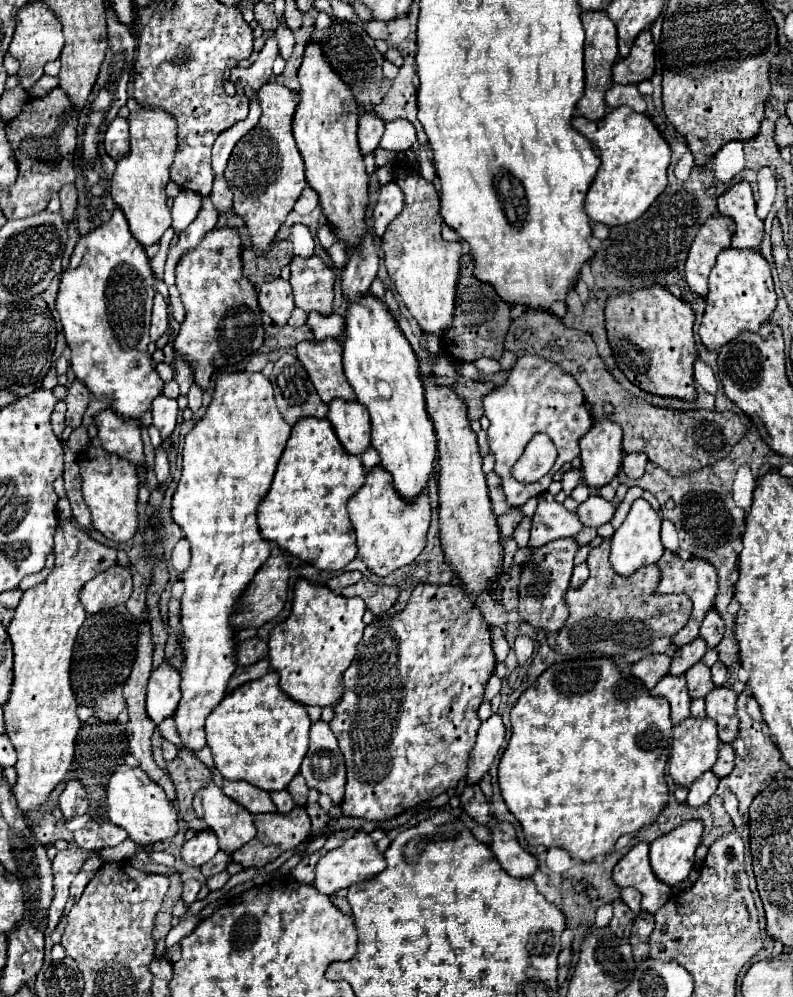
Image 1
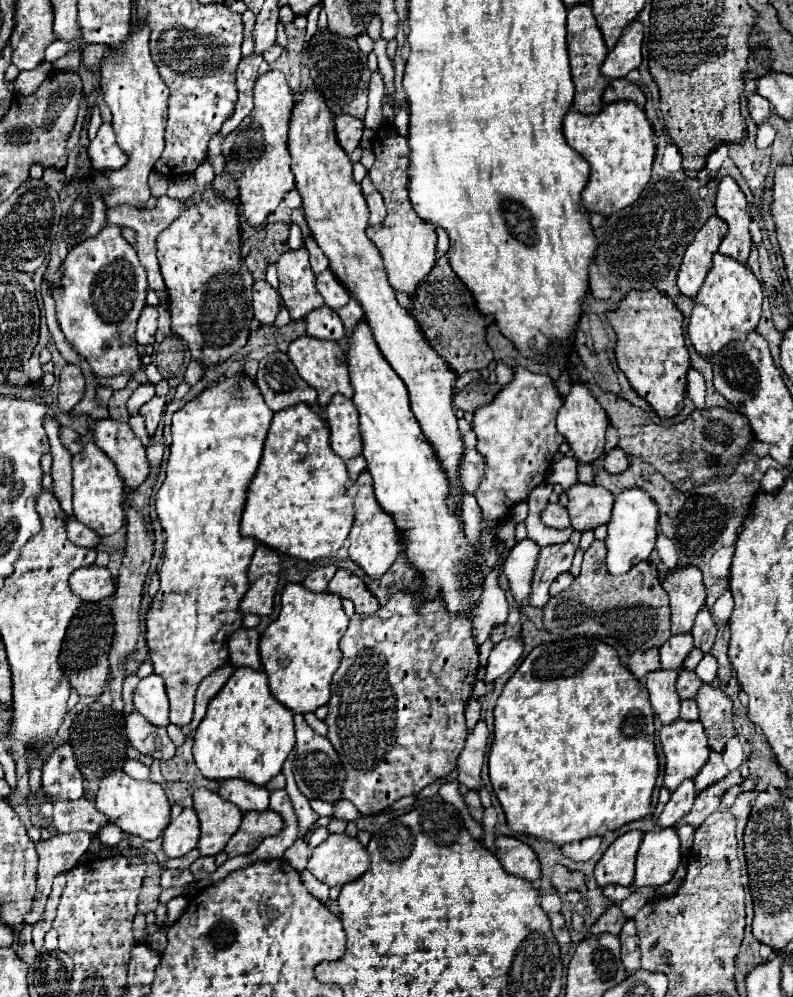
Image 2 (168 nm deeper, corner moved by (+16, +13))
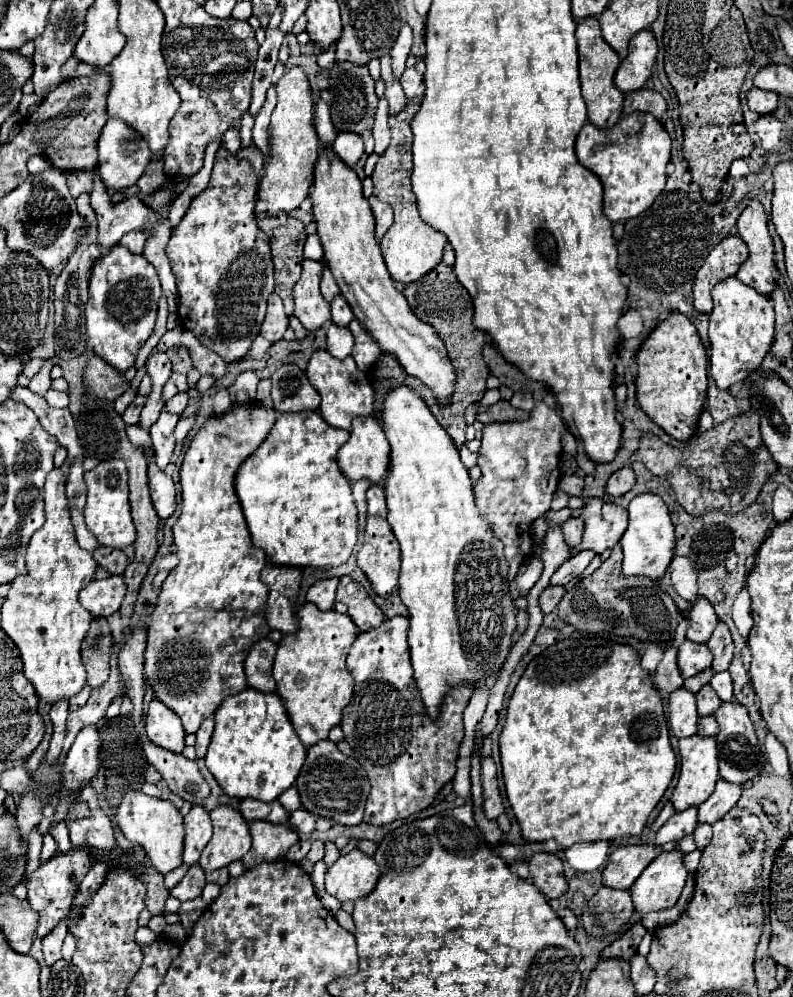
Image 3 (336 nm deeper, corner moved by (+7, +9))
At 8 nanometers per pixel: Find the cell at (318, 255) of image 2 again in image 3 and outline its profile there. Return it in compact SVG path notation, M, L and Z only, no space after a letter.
M325 265L325 271L323 271L321 293L323 293L323 297L325 297L327 303L331 303L335 299L335 295L339 293L339 287L337 287L337 283L335 283L335 279L333 279L333 275L331 275L331 271L329 271L327 265Z

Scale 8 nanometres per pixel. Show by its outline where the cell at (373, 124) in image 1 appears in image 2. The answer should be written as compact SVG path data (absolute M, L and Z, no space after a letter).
M338 115L334 119L334 129L336 129L336 137L338 137L338 143L342 145L342 149L346 153L352 153L360 143L360 137L364 131L364 121L356 119L352 115Z

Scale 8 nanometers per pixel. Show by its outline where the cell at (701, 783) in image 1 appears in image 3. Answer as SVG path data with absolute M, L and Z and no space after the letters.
M689 807L681 813L675 813L659 831L657 831L657 841L655 845L665 845L683 839L685 835L691 835L693 829L697 827L697 809Z

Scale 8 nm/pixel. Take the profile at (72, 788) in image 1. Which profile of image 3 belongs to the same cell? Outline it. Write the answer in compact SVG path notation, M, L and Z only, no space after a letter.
M87 725L83 727L63 765L63 785L71 787L75 791L79 791L85 783L91 783L93 775L97 773L99 767L99 733L95 725Z

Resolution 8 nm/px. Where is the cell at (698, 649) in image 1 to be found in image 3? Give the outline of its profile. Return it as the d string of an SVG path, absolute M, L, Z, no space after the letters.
M685 641L681 647L679 647L679 669L681 669L681 675L687 679L687 677L693 677L693 675L699 675L701 671L709 669L711 667L711 651L707 649L707 645L697 645L697 643L691 643L691 641Z

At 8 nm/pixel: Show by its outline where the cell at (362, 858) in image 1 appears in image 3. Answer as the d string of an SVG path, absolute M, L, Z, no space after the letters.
M359 849L341 855L325 875L327 893L343 901L357 901L369 895L379 879L377 863Z

